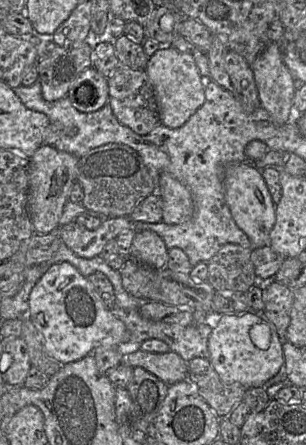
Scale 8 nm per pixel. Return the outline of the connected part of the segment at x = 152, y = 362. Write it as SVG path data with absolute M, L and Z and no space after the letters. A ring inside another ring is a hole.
M140 349L134 352L123 352L120 364L142 367L169 386L188 377L187 361L172 351L163 354Z

